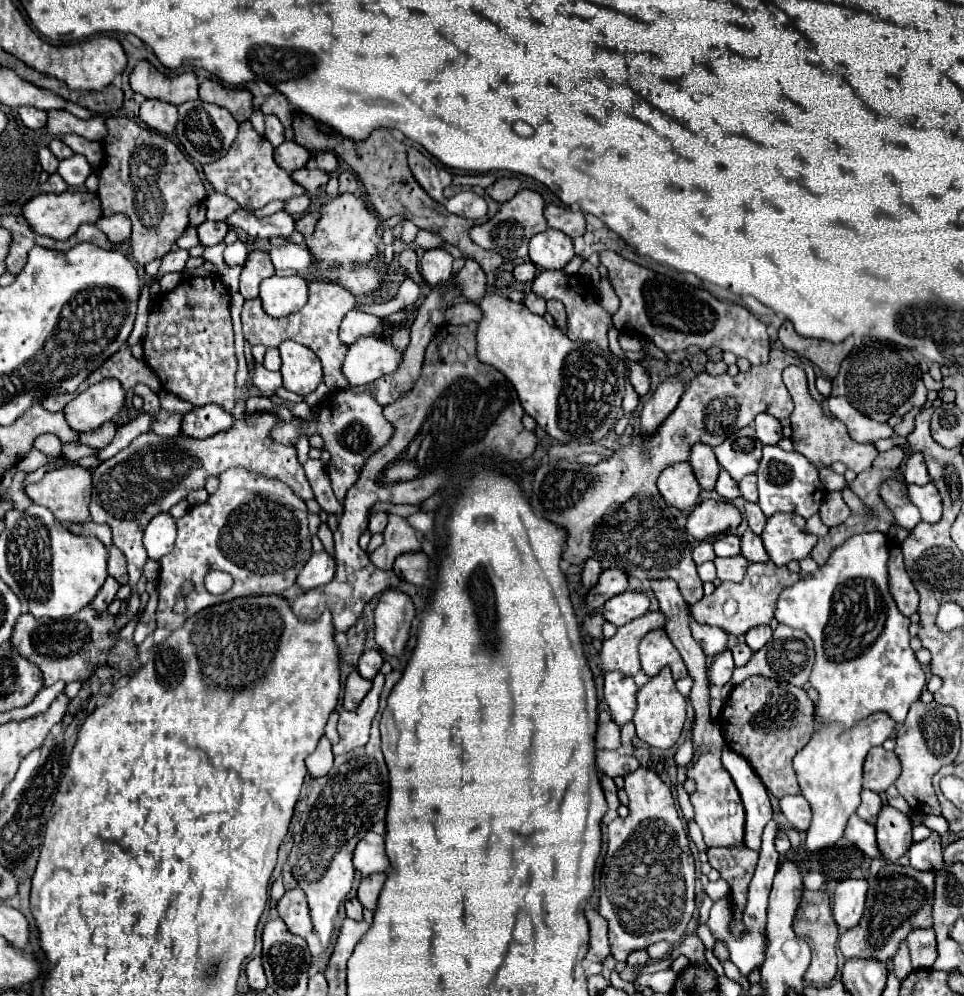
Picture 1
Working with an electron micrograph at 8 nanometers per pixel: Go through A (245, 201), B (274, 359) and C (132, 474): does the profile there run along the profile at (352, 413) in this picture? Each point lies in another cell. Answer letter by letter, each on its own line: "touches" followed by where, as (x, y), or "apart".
A: apart
B: apart
C: touches (276, 440)

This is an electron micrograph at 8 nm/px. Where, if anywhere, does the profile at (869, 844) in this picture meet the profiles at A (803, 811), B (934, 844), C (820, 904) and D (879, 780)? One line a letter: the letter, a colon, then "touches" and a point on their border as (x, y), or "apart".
A: apart
B: apart
C: apart
D: apart

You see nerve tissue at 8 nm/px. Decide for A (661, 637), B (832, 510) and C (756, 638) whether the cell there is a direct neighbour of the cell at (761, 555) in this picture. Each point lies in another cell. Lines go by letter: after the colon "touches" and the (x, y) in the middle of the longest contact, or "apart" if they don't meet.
A: apart
B: apart
C: apart

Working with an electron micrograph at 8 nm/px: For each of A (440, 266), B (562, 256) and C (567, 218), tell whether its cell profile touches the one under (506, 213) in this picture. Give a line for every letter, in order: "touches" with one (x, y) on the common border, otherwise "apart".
A: apart
B: touches (530, 239)
C: touches (544, 216)

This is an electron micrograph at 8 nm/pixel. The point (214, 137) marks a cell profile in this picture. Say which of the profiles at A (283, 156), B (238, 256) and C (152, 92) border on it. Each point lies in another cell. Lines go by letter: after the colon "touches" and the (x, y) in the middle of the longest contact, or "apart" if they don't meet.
A: apart
B: apart
C: touches (187, 100)

